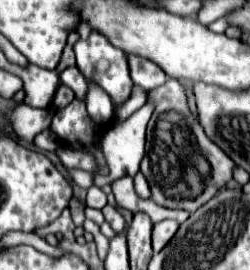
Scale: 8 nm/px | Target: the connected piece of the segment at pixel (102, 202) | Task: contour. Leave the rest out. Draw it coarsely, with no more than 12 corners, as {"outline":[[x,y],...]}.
{"outline":[[92,186],[86,196],[86,206],[104,208],[106,194]]}

